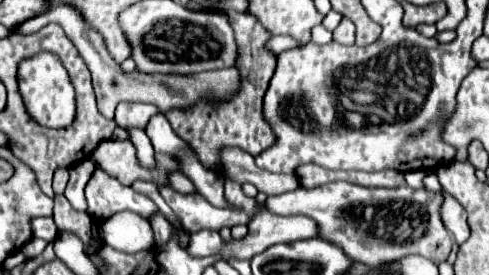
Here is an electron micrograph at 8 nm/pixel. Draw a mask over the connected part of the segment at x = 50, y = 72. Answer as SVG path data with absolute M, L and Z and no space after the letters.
M39 52L37 56L23 60L19 66L19 90L27 112L33 120L49 128L65 128L75 118L75 92L69 82L69 76L57 56L49 52Z

